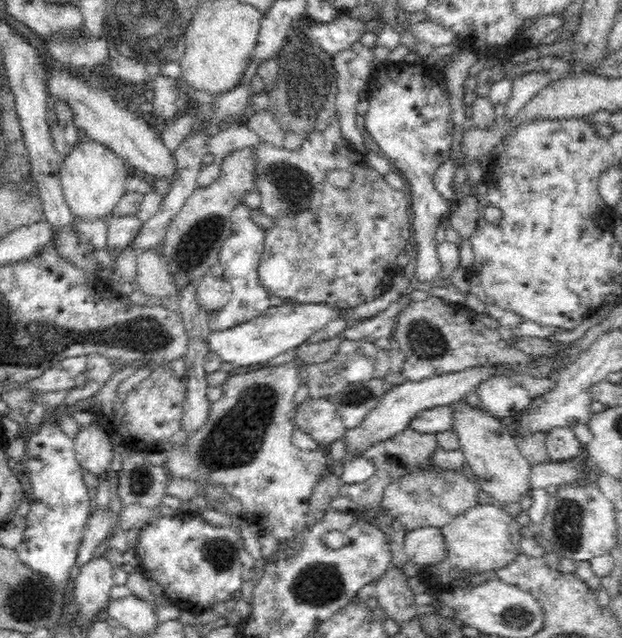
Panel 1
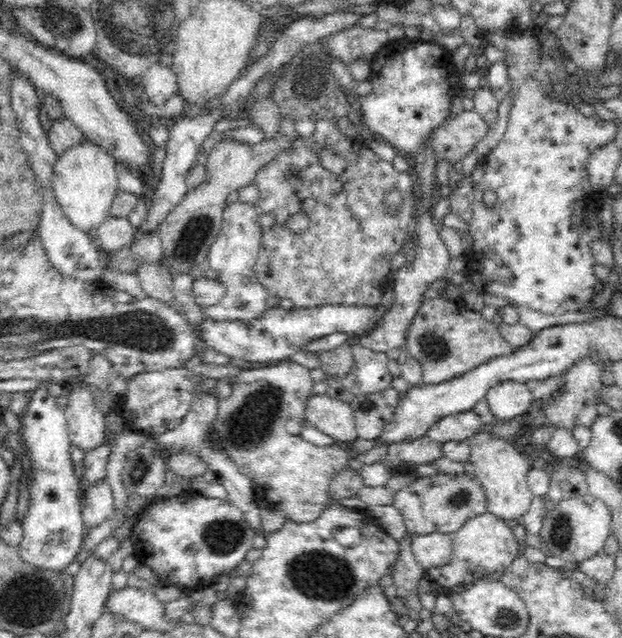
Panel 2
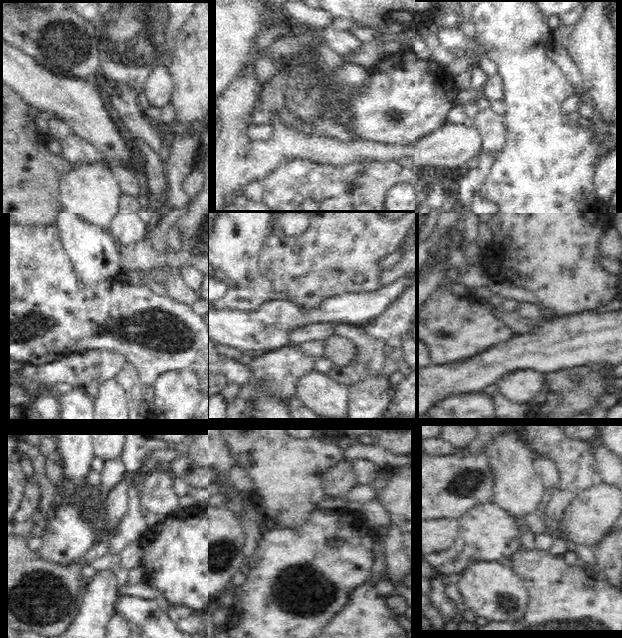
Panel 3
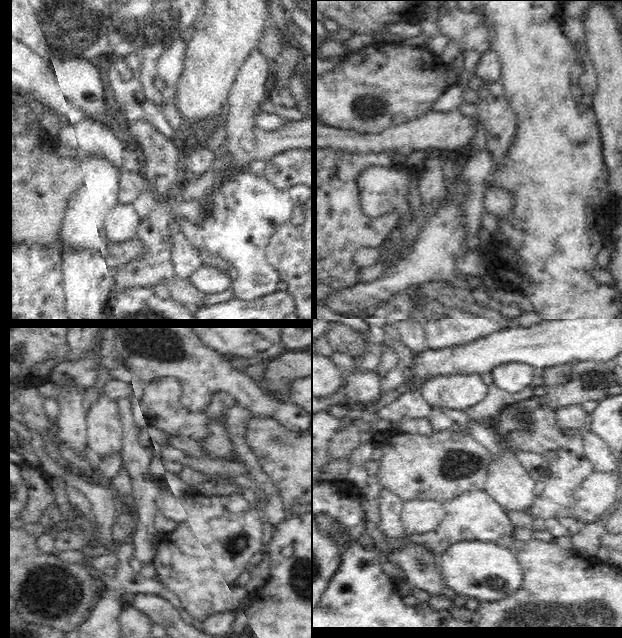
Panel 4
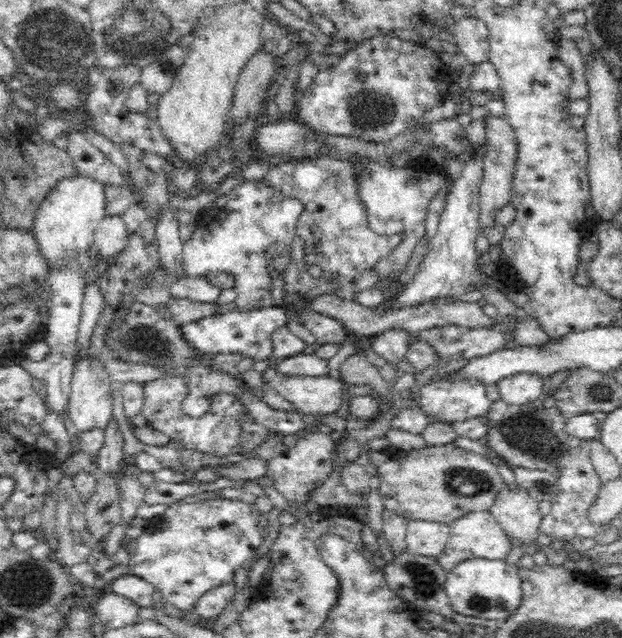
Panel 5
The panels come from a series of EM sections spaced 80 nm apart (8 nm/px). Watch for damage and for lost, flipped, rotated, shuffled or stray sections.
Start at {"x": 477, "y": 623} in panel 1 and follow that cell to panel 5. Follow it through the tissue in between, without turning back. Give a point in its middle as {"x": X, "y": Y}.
{"x": 477, "y": 588}

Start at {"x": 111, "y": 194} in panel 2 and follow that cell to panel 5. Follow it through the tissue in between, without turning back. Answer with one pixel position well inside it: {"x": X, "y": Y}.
{"x": 66, "y": 227}

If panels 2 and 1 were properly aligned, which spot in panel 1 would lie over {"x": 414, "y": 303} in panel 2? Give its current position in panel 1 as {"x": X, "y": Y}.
{"x": 412, "y": 303}

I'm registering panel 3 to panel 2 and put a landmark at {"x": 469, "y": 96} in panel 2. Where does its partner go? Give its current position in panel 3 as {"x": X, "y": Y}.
{"x": 469, "y": 110}

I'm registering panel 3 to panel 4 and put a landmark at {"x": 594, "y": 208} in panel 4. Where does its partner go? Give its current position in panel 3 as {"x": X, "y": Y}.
{"x": 577, "y": 211}

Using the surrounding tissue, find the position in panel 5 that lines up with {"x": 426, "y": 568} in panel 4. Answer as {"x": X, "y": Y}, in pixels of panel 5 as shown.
{"x": 434, "y": 593}

